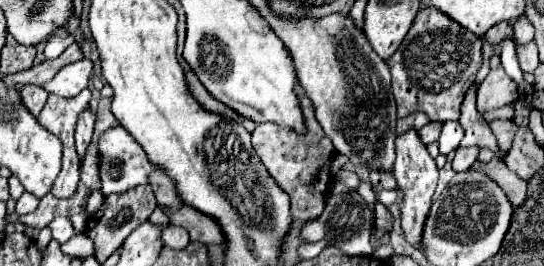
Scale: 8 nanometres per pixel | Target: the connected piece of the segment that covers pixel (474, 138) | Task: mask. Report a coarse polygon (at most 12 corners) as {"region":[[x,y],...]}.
{"region":[[471,84],[461,104],[465,138],[461,148],[479,146],[499,154],[497,140],[477,110]]}

